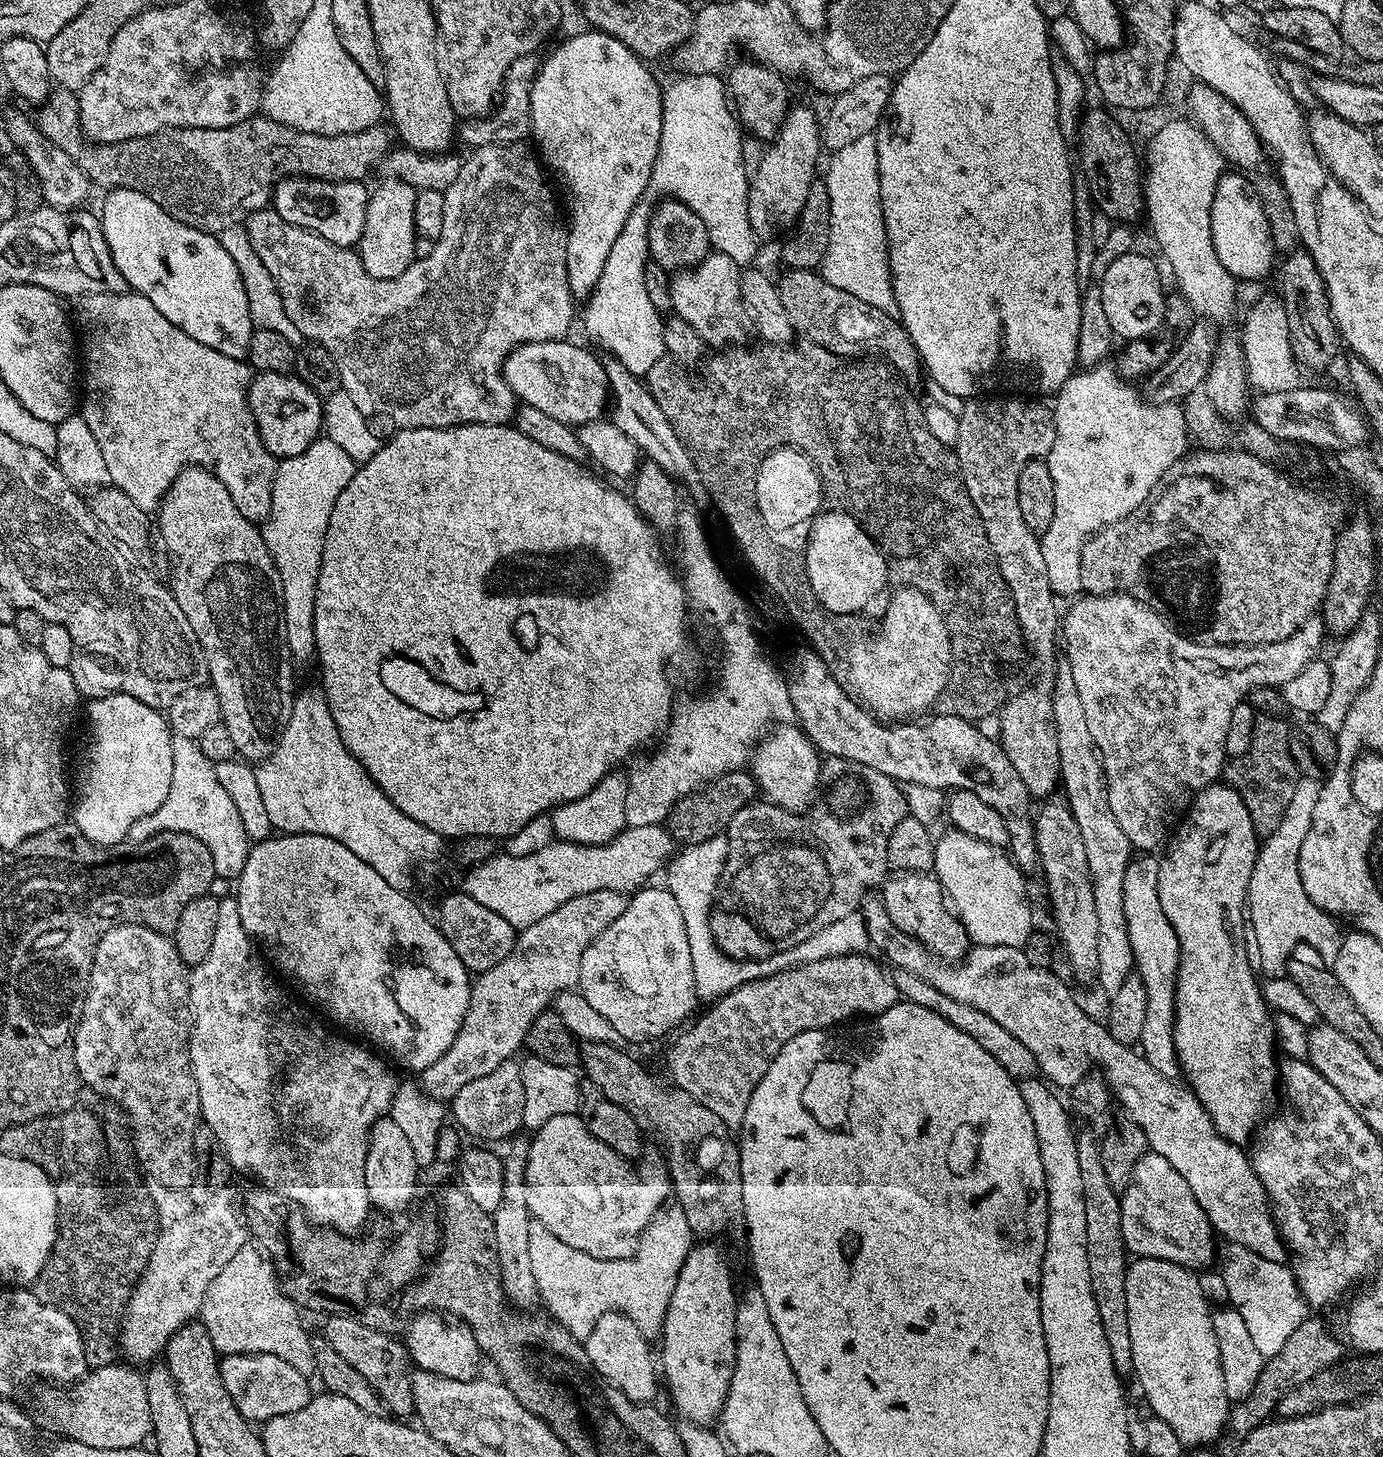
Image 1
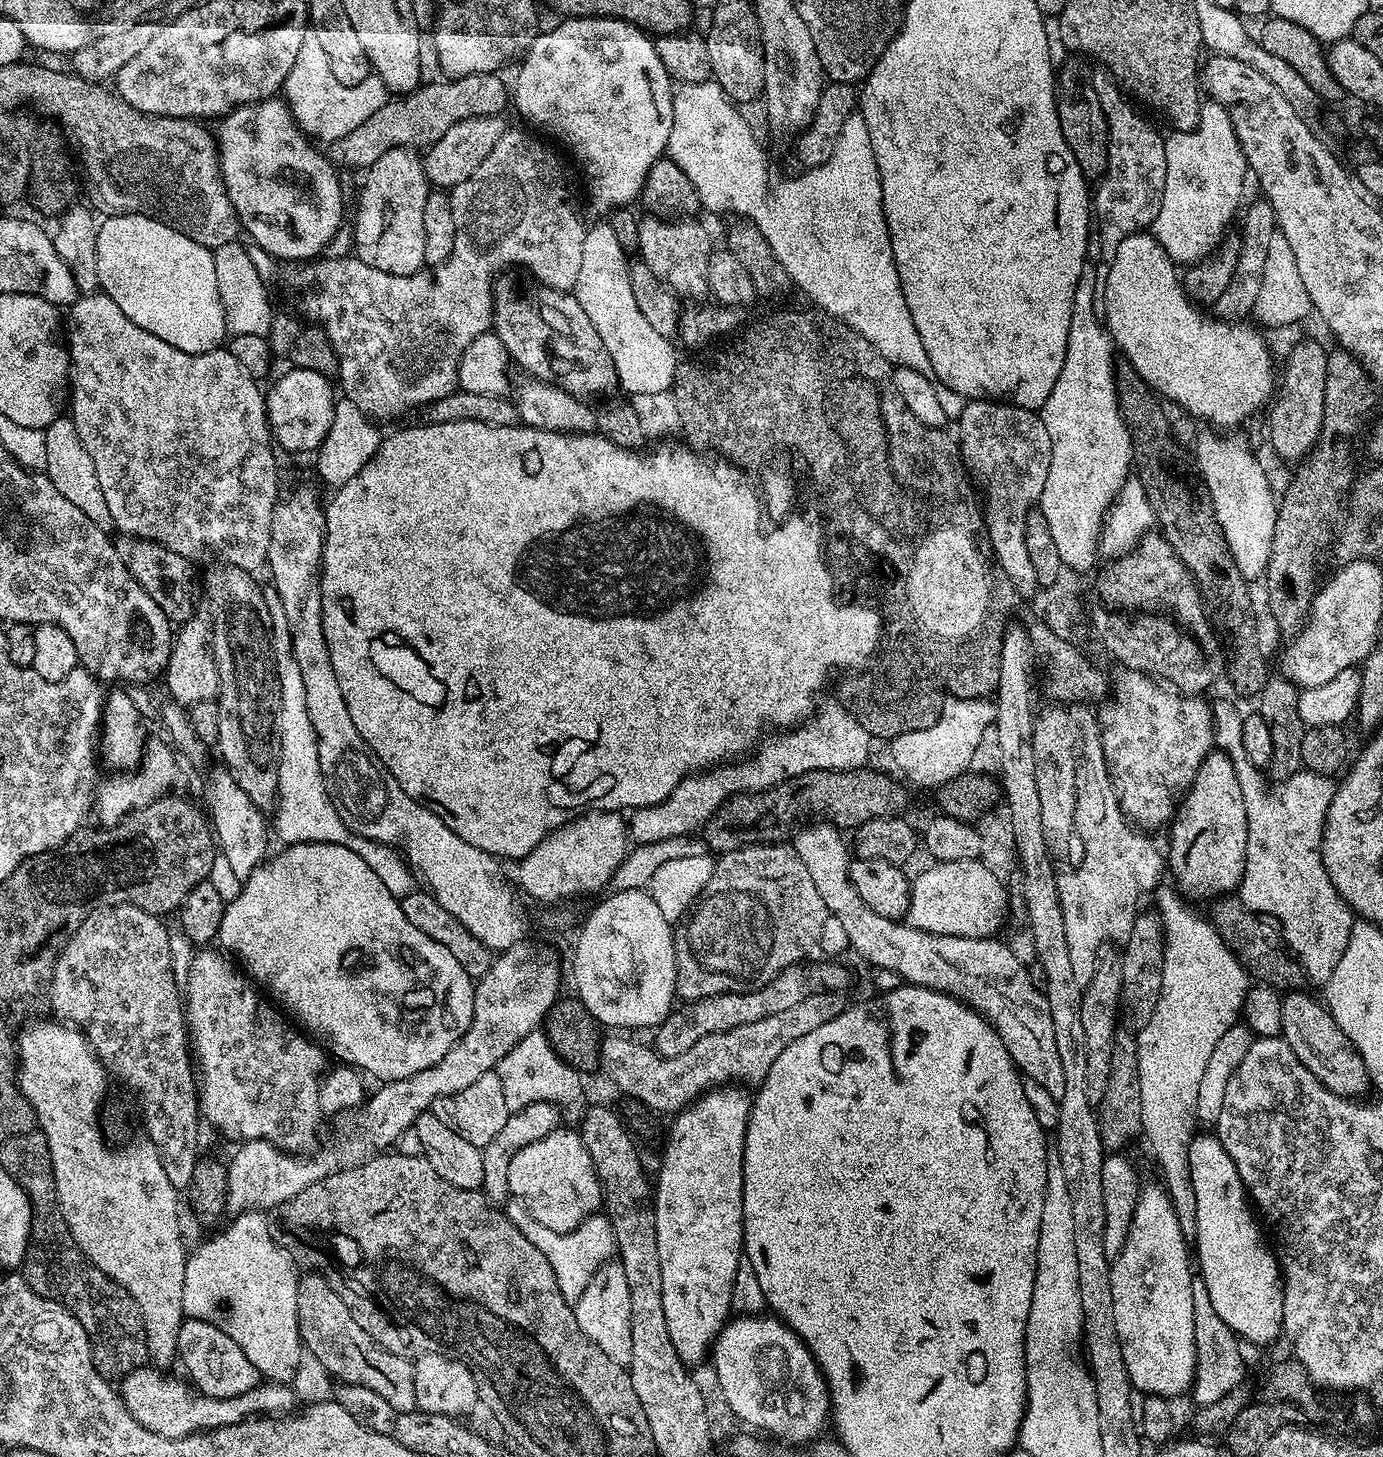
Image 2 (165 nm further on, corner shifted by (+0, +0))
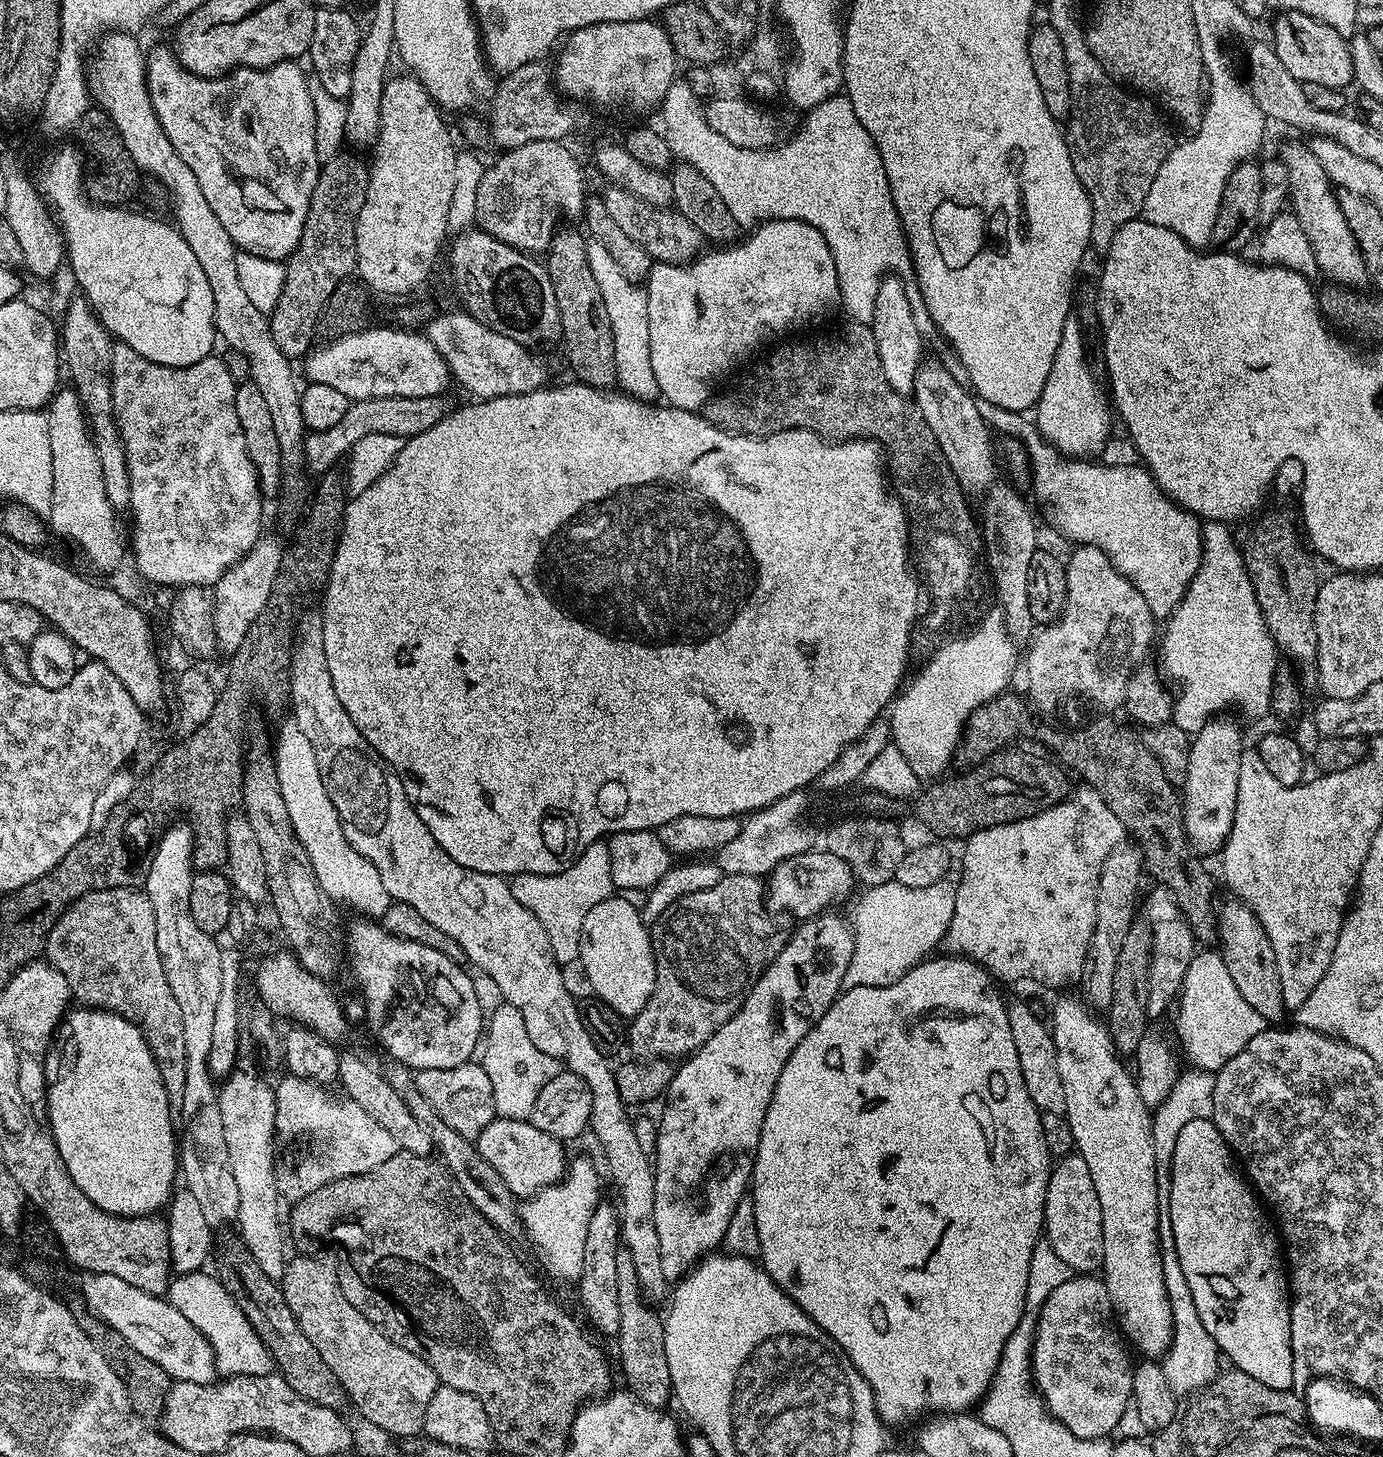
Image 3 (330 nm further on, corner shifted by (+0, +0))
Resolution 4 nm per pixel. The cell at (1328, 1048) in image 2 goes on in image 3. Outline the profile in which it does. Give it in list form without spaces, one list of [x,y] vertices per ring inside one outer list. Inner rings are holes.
[[[1228,898],[1217,911],[1217,939],[1226,968],[1241,991],[1243,998],[1253,1006],[1266,1022],[1280,1022],[1286,1009],[1282,998],[1282,986],[1278,978],[1278,962],[1274,962],[1274,946],[1258,922],[1252,909],[1244,901]]]

